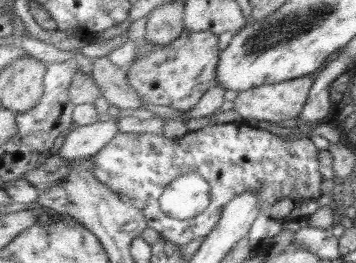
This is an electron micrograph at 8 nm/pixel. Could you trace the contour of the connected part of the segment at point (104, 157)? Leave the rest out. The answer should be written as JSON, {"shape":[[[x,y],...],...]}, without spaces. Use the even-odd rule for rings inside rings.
{"shape":[[[228,122],[208,125],[206,128],[190,131],[186,136],[170,138],[165,134],[125,133],[121,132],[101,153],[92,157],[88,162],[90,170],[105,182],[115,193],[125,201],[135,204],[148,218],[149,228],[156,229],[164,238],[183,247],[194,238],[206,239],[220,226],[227,206],[238,196],[254,191],[261,200],[261,214],[268,216],[282,224],[308,219],[320,210],[322,198],[322,184],[324,175],[322,162],[320,162],[320,148],[314,144],[310,137],[289,140],[285,136],[274,134],[270,130],[249,125],[245,122]],[[200,172],[204,178],[211,182],[213,188],[213,201],[200,216],[191,220],[180,220],[165,214],[161,205],[161,198],[167,186],[181,175]]]}

